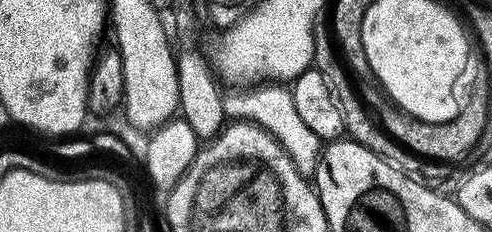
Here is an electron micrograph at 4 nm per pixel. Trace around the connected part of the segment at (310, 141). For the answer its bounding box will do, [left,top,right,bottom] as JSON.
[223,83,322,176]

